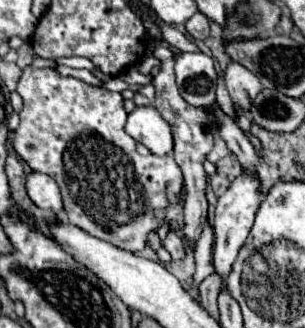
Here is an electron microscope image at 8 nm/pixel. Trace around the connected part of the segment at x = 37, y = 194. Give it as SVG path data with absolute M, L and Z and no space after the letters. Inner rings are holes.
M26 172L26 190L30 200L38 206L38 208L50 208L60 212L62 210L62 198L60 198L60 190L56 186L56 180L50 178L48 174L42 172Z

